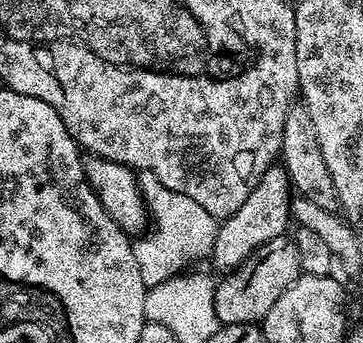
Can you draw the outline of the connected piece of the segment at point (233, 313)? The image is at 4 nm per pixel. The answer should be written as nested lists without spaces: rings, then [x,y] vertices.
[[[286,234],[265,241],[240,267],[226,272],[215,284],[216,315],[220,324],[258,324],[273,309],[277,297],[285,293],[300,277],[297,245]]]

